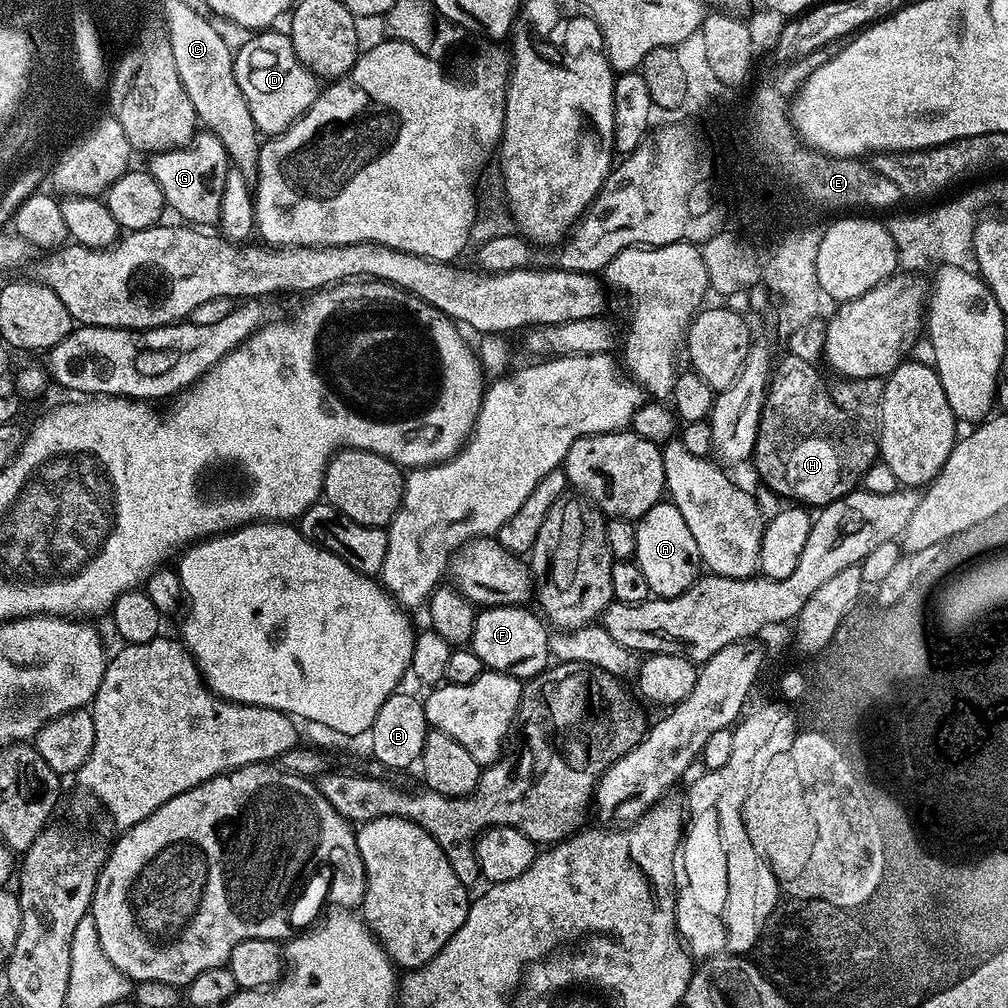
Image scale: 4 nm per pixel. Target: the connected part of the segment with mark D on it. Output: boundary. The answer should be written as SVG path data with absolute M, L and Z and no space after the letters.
M260 30L234 52L233 74L249 106L254 126L265 137L286 131L320 97L321 81L294 54L292 38L287 31Z

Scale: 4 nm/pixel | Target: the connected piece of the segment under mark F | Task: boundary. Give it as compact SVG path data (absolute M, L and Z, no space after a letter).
M511 604L510 606L480 608L477 611L470 647L474 654L478 654L478 658L483 662L485 669L493 672L505 672L514 678L527 682L533 676L537 676L539 672L543 672L545 668L549 667L548 632L550 633L550 628L535 611L532 613L530 609L531 607L528 606Z

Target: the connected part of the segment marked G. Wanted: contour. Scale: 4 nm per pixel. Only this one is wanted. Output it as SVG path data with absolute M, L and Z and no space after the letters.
M197 131L196 137L182 148L159 151L146 164L154 182L162 186L165 205L177 212L181 221L192 226L216 226L220 223L223 184L230 167L230 157L223 142L212 132Z

